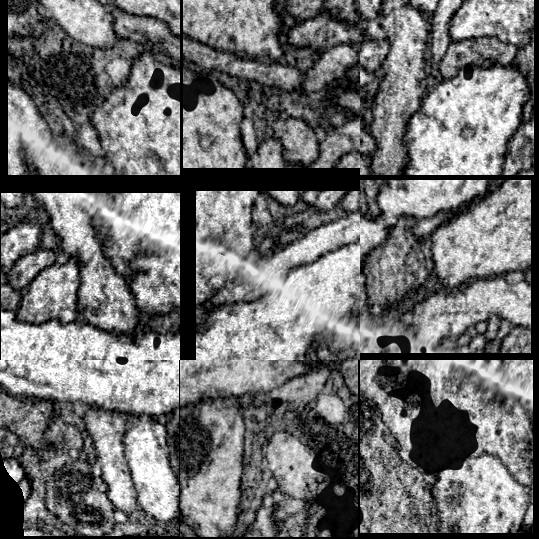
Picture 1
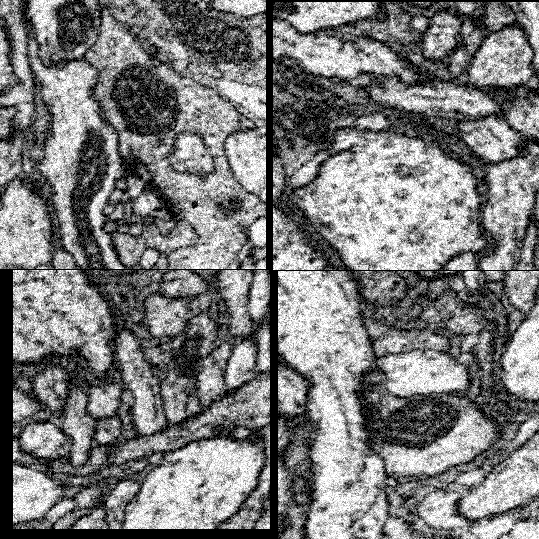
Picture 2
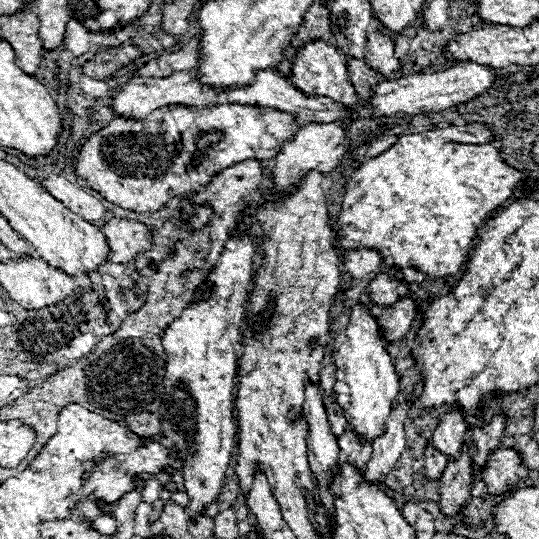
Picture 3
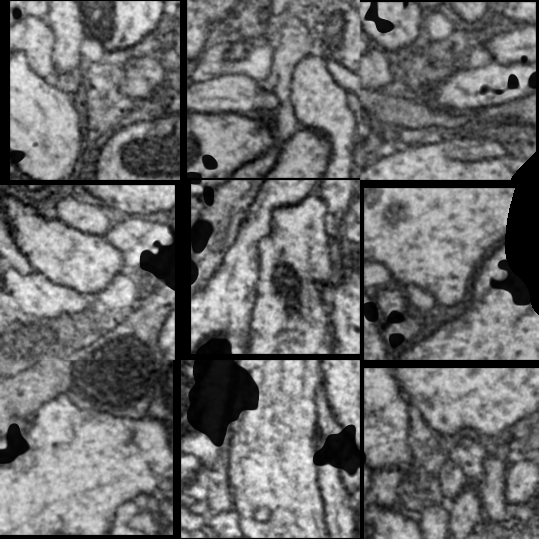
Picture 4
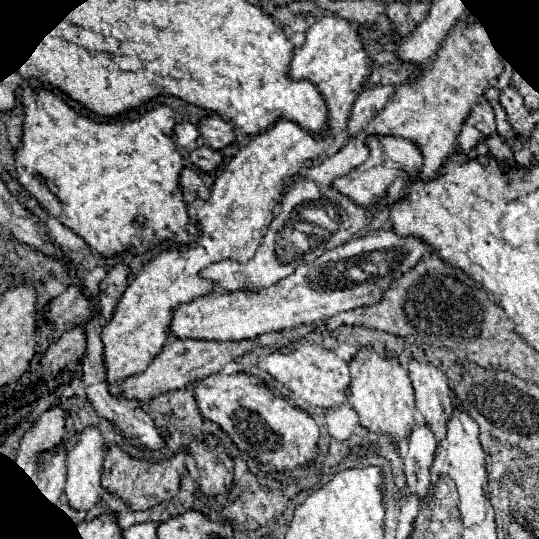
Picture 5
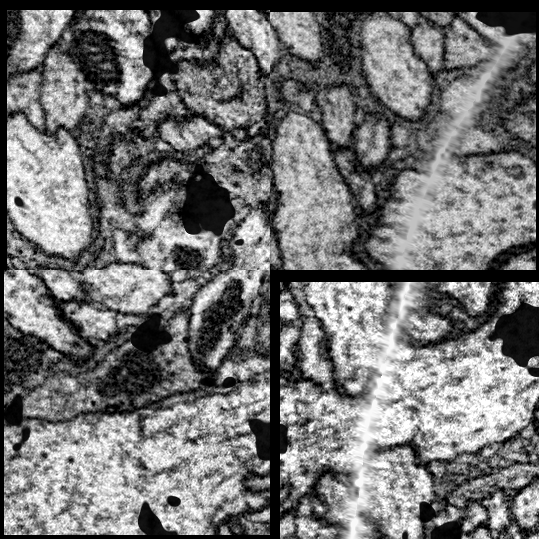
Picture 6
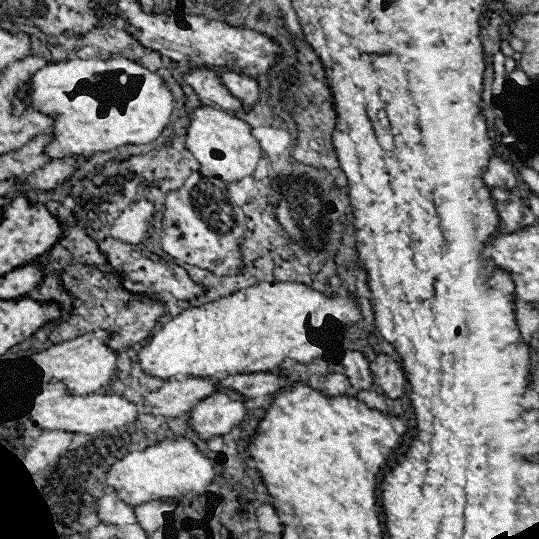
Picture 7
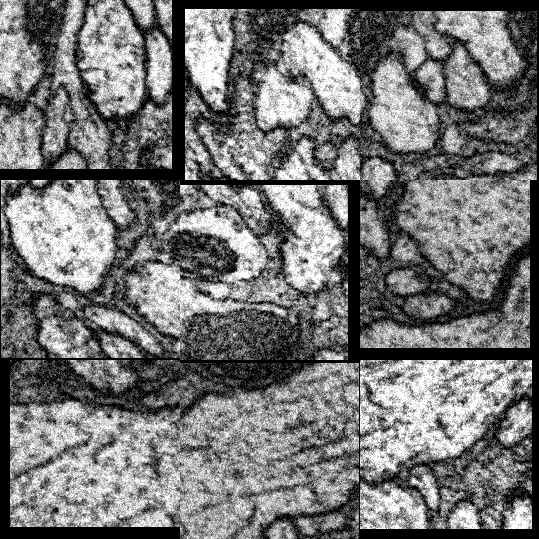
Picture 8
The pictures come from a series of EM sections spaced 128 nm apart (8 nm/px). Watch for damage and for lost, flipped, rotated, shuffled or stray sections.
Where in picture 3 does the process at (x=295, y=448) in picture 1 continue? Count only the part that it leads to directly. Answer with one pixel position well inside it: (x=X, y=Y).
(x=126, y=240)

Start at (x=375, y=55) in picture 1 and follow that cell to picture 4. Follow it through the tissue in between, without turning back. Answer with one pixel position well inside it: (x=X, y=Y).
(x=453, y=479)

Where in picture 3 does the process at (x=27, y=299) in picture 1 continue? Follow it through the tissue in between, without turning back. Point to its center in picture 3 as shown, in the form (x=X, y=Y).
(x=319, y=70)

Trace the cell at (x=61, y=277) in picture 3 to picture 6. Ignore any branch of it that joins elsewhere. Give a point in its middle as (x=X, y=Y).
(x=91, y=324)

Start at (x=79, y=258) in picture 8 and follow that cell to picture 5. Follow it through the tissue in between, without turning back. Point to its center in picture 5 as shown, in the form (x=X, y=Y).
(x=336, y=533)

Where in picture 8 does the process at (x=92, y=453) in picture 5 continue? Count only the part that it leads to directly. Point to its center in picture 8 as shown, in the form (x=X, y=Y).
(x=280, y=103)

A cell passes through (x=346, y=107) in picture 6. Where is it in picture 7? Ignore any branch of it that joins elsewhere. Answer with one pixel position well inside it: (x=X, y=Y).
(x=177, y=397)

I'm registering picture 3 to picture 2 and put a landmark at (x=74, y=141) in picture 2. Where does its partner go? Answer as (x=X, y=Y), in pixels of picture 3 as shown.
(x=198, y=410)

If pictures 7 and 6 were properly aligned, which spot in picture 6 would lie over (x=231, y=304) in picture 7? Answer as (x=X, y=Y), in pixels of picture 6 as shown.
(x=283, y=234)

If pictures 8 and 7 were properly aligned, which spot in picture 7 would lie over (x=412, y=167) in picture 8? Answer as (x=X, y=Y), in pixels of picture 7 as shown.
(x=240, y=445)

